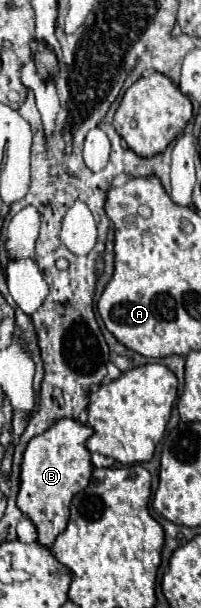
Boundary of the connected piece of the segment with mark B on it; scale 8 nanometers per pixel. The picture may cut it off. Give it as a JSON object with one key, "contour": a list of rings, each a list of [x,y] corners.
{"contour":[[[62,418],[56,420],[44,434],[34,436],[24,450],[18,508],[36,524],[38,542],[42,546],[52,546],[56,536],[66,528],[72,498],[88,486],[92,474],[92,454],[86,448],[86,440],[92,434],[94,430],[88,424]]]}

